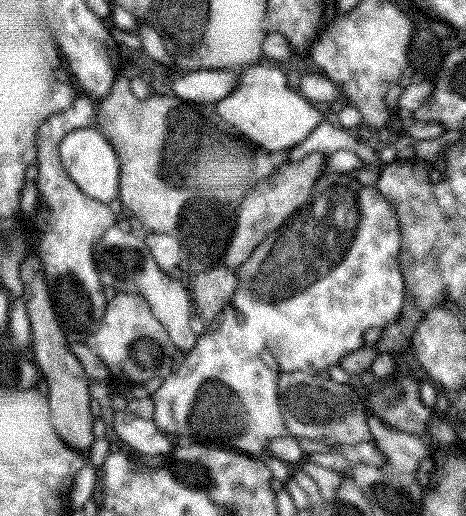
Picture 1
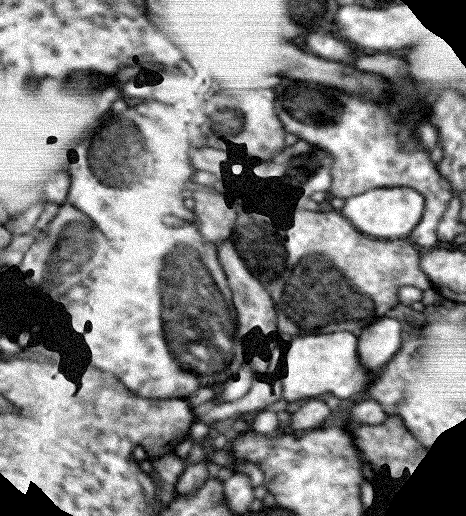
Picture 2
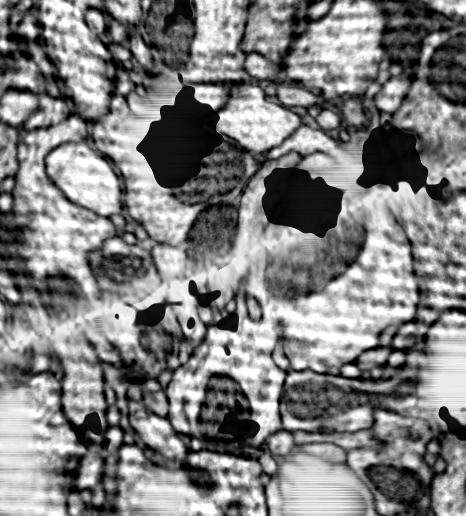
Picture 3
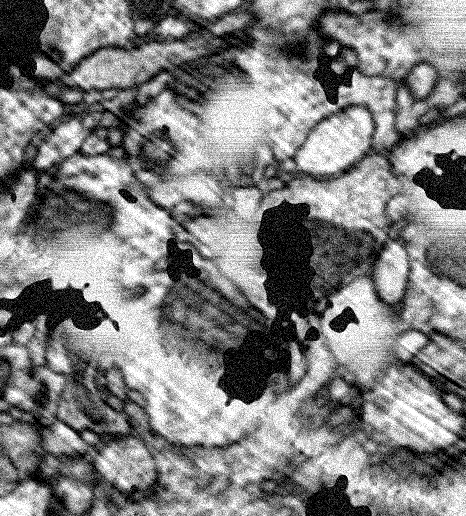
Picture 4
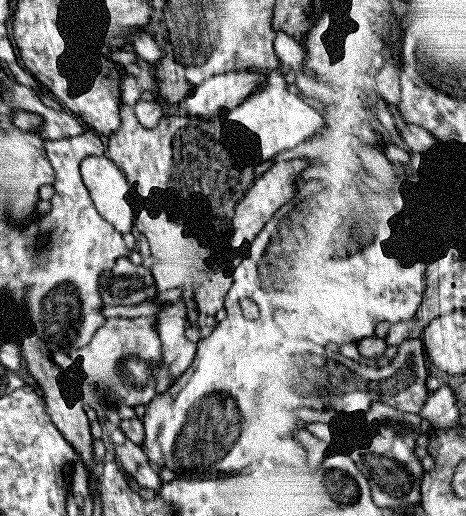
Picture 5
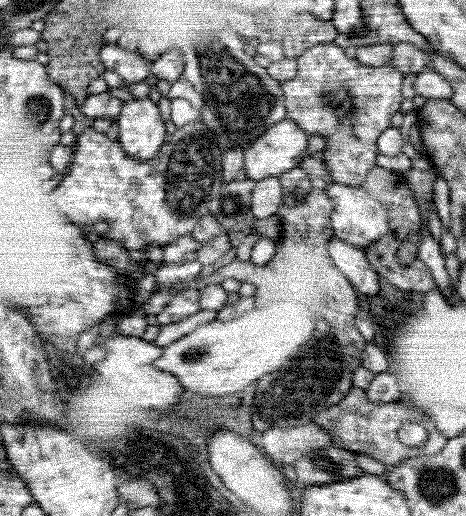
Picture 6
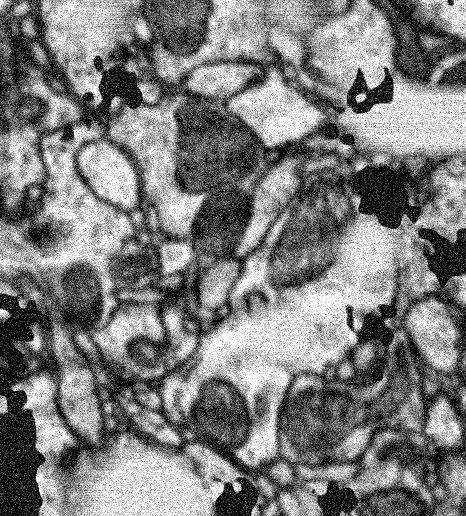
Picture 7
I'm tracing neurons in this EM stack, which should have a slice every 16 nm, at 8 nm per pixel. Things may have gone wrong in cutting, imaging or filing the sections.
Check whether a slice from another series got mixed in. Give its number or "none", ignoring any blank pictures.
6

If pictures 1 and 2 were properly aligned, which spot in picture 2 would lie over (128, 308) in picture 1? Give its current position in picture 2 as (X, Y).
(269, 141)

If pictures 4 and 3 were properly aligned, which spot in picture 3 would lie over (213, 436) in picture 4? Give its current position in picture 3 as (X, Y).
(403, 257)

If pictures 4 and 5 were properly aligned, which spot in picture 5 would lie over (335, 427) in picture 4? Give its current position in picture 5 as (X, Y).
(372, 102)

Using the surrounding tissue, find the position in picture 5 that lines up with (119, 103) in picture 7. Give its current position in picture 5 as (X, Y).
(117, 123)

